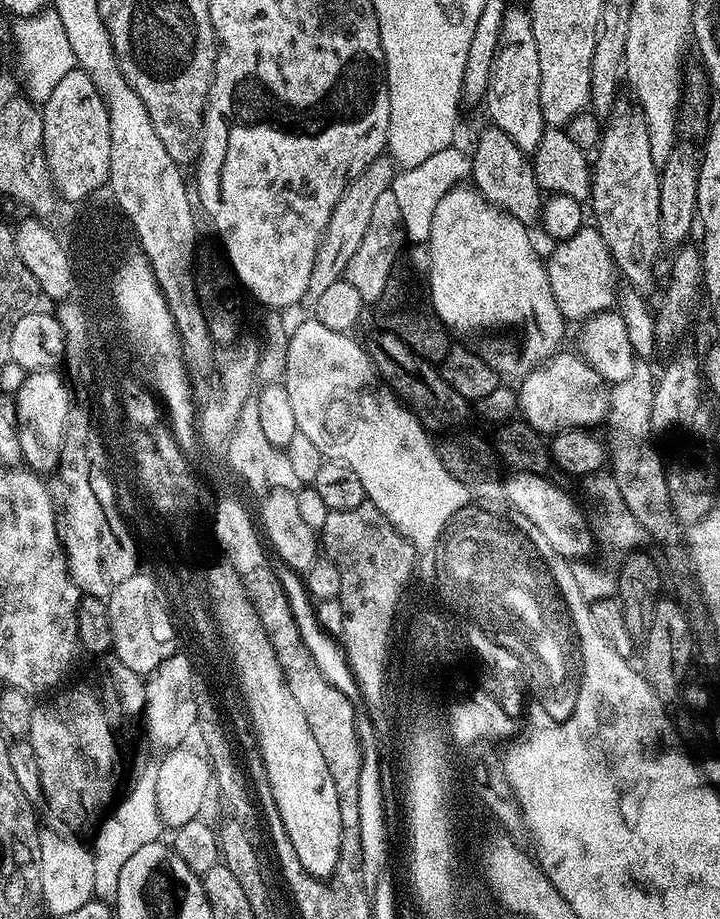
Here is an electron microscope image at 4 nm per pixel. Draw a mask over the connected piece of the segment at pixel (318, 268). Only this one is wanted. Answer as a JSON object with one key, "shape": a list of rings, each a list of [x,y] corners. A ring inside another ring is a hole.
{"shape":[[[381,158],[370,162],[368,169],[358,178],[346,186],[342,198],[338,198],[338,206],[334,206],[330,222],[324,231],[324,239],[320,242],[320,249],[314,258],[314,270],[310,274],[310,286],[307,299],[316,301],[318,294],[322,294],[334,281],[341,279],[348,257],[362,242],[362,234],[366,234],[366,226],[370,226],[370,214],[374,212],[374,201],[382,193],[389,191],[392,180],[397,176],[397,169],[391,159]]]}

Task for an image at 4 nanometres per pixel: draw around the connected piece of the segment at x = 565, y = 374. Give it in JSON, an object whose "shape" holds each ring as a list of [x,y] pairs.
{"shape":[[[567,350],[561,351],[552,357],[551,360],[535,368],[533,372],[523,377],[518,384],[518,412],[523,423],[532,427],[537,434],[555,434],[558,432],[569,432],[571,428],[581,430],[595,429],[595,424],[603,425],[608,415],[608,393],[609,385],[596,373],[595,368],[591,368],[584,361],[583,356],[573,354],[571,356]]]}

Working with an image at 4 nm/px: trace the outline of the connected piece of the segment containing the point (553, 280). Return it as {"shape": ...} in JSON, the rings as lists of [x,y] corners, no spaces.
{"shape":[[[582,227],[578,234],[574,234],[574,238],[561,240],[553,248],[556,249],[546,256],[546,267],[554,302],[558,302],[558,310],[564,315],[565,321],[586,321],[599,312],[609,311],[617,303],[616,259],[610,254],[602,234],[596,227]]]}

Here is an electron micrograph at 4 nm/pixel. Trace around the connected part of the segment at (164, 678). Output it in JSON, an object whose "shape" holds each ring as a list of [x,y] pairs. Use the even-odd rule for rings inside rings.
{"shape":[[[178,650],[162,662],[144,681],[144,711],[142,725],[148,740],[163,754],[179,748],[196,726],[196,695],[190,690],[190,658],[187,651]]]}

